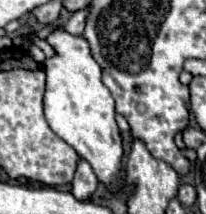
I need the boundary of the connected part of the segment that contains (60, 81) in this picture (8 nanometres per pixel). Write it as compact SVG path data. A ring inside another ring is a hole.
M56 29L46 39L56 49L56 55L44 61L44 71L46 71L46 81L48 81L48 89L46 89L46 95L44 95L44 113L46 113L48 125L52 127L52 131L60 139L64 139L78 153L80 159L90 163L90 167L94 169L98 181L104 183L110 193L130 195L134 187L128 185L122 179L122 155L124 155L124 149L122 149L120 129L118 129L118 125L114 121L114 115L116 115L114 113L114 99L112 99L112 93L102 83L102 69L100 69L100 65L96 65L96 61L92 59L88 43L82 37L72 37L64 29Z

